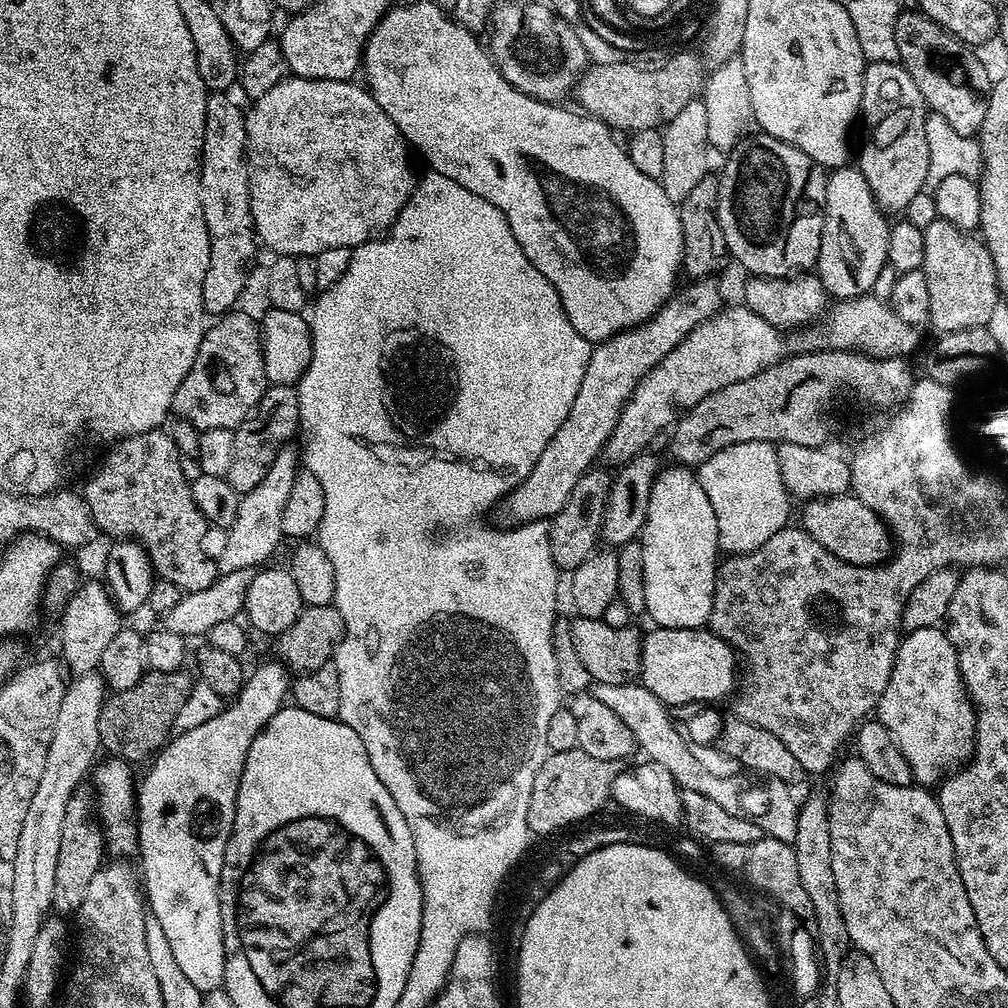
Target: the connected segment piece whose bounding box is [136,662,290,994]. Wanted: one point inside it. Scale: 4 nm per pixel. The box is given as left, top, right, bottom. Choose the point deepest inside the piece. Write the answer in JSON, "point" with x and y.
{"point":[185,806]}

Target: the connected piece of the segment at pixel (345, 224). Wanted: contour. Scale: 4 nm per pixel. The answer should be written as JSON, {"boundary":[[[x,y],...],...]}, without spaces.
{"boundary":[[[292,76],[278,82],[274,90],[266,90],[262,98],[252,100],[250,106],[252,109],[247,109],[244,118],[248,162],[248,206],[252,214],[255,235],[263,247],[265,244],[276,256],[315,258],[322,250],[330,250],[334,246],[354,249],[373,239],[377,234],[387,233],[403,210],[404,203],[408,201],[411,192],[407,187],[407,180],[414,175],[414,169],[408,165],[410,148],[404,136],[398,130],[398,126],[390,122],[390,118],[384,113],[382,106],[378,106],[378,102],[367,87],[360,85],[359,88],[352,80],[307,80],[301,76]]]}

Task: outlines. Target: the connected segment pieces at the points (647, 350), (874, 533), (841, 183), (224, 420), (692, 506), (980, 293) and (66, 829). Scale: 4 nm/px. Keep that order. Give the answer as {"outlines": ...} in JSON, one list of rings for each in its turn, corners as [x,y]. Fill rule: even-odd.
{"outlines":[[[[700,278],[689,283],[692,284],[689,288],[682,289],[683,287],[681,287],[672,299],[666,301],[645,324],[640,324],[637,328],[627,328],[625,332],[620,332],[608,340],[599,341],[593,347],[592,357],[586,366],[586,374],[582,374],[582,386],[578,386],[574,406],[570,406],[570,414],[566,414],[566,422],[562,422],[562,426],[558,426],[558,434],[554,434],[554,438],[550,438],[550,442],[546,442],[546,450],[542,450],[542,458],[538,458],[538,462],[534,462],[534,470],[530,470],[526,479],[500,501],[498,511],[500,511],[501,521],[499,520],[499,523],[501,525],[528,524],[532,520],[547,521],[562,510],[567,500],[571,498],[574,486],[578,485],[584,473],[597,463],[595,460],[598,460],[603,453],[604,443],[610,438],[620,417],[620,411],[624,408],[624,403],[636,389],[636,383],[651,368],[658,366],[658,362],[662,362],[662,358],[666,358],[666,354],[670,354],[670,350],[674,350],[674,346],[682,343],[703,320],[709,320],[720,311],[722,301],[720,301],[720,292],[716,289],[714,281],[715,279],[712,278]]],[[[852,494],[826,496],[807,501],[803,508],[799,523],[804,531],[809,532],[839,560],[845,560],[847,564],[875,566],[889,559],[894,540],[888,537],[885,517],[879,516],[876,509],[868,507],[863,499],[855,500]]],[[[845,166],[829,175],[824,207],[822,246],[816,259],[815,275],[824,283],[829,297],[850,300],[873,291],[880,271],[888,264],[889,221],[876,204],[859,167]]],[[[240,311],[223,313],[217,324],[205,327],[194,366],[172,399],[172,412],[185,416],[196,430],[239,428],[259,409],[269,391],[261,325],[252,321],[250,313]]],[[[688,466],[672,467],[676,468],[657,471],[648,499],[648,518],[638,537],[642,546],[642,578],[646,582],[644,612],[652,615],[653,625],[662,628],[704,628],[716,589],[716,556],[720,552],[718,518],[714,518],[714,506],[710,506],[710,498],[702,490],[699,475]]],[[[939,218],[930,221],[923,232],[925,260],[922,271],[926,274],[926,287],[930,290],[931,327],[946,333],[987,326],[990,314],[994,314],[1002,297],[996,282],[994,258],[990,258],[990,250],[983,239]]],[[[84,790],[76,791],[70,798],[70,802],[66,802],[66,819],[62,822],[62,846],[58,846],[58,870],[54,870],[54,896],[52,898],[52,912],[56,914],[64,914],[60,912],[69,912],[75,914],[79,912],[82,901],[86,898],[87,890],[90,886],[94,874],[98,874],[98,870],[105,863],[106,849],[104,846],[104,834],[100,831],[99,823],[88,813],[88,796]]]]}

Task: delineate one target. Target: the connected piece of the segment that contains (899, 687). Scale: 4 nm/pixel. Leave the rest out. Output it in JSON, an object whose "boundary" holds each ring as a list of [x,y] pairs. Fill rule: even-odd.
{"boundary":[[[943,627],[919,628],[903,638],[896,646],[892,673],[878,705],[878,719],[890,730],[894,742],[898,742],[898,750],[906,756],[913,781],[920,786],[936,786],[945,773],[971,757],[976,746],[976,709],[968,699],[956,651]]]}

